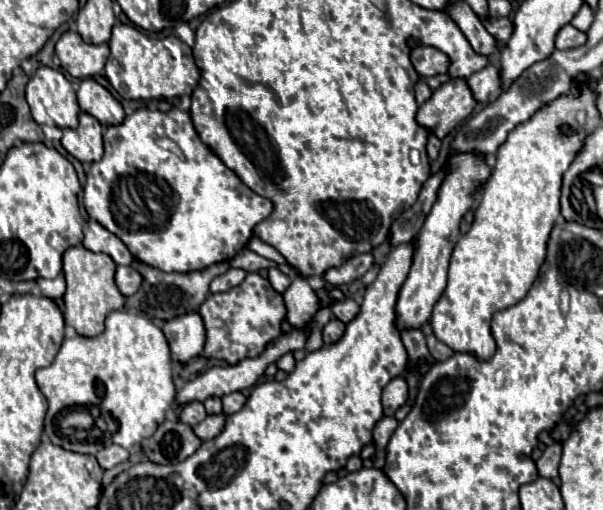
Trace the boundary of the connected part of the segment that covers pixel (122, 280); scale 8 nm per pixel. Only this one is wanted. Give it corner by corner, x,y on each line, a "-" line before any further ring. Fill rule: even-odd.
117,266
115,268
115,284
123,296
135,294
139,290
141,280
143,278
139,276
139,272
135,272
131,266

